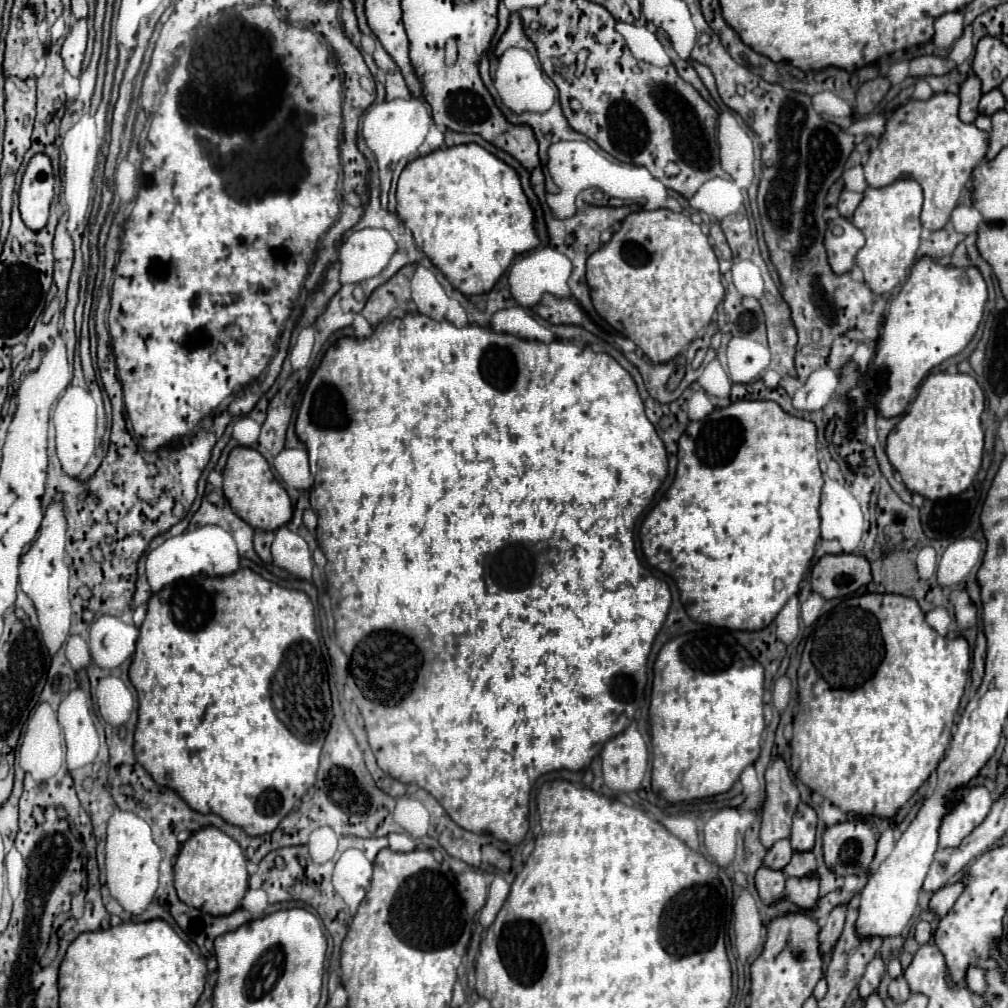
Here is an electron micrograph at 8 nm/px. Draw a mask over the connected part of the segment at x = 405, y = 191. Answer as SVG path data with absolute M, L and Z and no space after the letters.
M478 143L436 149L430 155L410 161L398 179L396 200L396 214L410 227L418 247L422 247L432 265L436 265L462 295L488 293L514 257L536 249L540 243L534 229L534 209L522 191L520 175Z

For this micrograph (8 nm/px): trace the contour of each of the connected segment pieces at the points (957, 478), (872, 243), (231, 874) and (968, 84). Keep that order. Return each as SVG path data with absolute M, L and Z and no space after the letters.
M932 373L928 379L920 385L916 399L912 401L908 413L898 421L898 425L888 435L888 459L900 473L902 481L912 493L920 493L926 499L944 499L950 495L960 495L966 491L980 465L982 465L982 453L984 453L984 433L980 415L984 411L984 393L974 377L964 373Z
M900 179L888 187L864 191L864 201L858 205L852 223L864 233L866 245L856 255L856 265L864 271L866 285L884 295L896 285L904 283L916 251L920 247L920 209L922 209L922 187L914 179Z
M216 827L196 831L180 849L174 865L174 885L182 903L200 909L208 915L230 915L240 907L248 889L248 861L240 845Z
M970 75L960 87L960 119L964 123L974 123L974 119L978 117L978 101L982 97L980 85L980 79L976 75Z

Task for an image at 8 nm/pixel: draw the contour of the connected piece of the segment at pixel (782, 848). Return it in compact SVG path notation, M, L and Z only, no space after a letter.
M782 839L782 841L778 841L778 843L766 853L764 865L770 867L770 869L774 869L774 871L782 871L782 867L786 867L786 863L790 863L790 855L792 855L790 841L788 841L788 839Z

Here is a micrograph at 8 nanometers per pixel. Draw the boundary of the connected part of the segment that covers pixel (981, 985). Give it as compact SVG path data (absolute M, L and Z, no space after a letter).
M970 967L968 975L966 975L966 981L968 981L968 987L974 993L984 993L986 991L986 979L984 979L984 971L980 967Z

